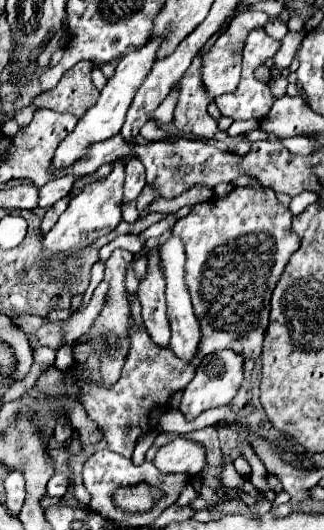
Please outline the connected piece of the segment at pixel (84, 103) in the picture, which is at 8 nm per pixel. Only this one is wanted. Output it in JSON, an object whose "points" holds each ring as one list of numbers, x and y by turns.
{"points":[[77,62,63,74,53,90,47,90,32,100,35,109,47,108,81,118,99,98,99,90,91,82,91,68,91,62]]}

